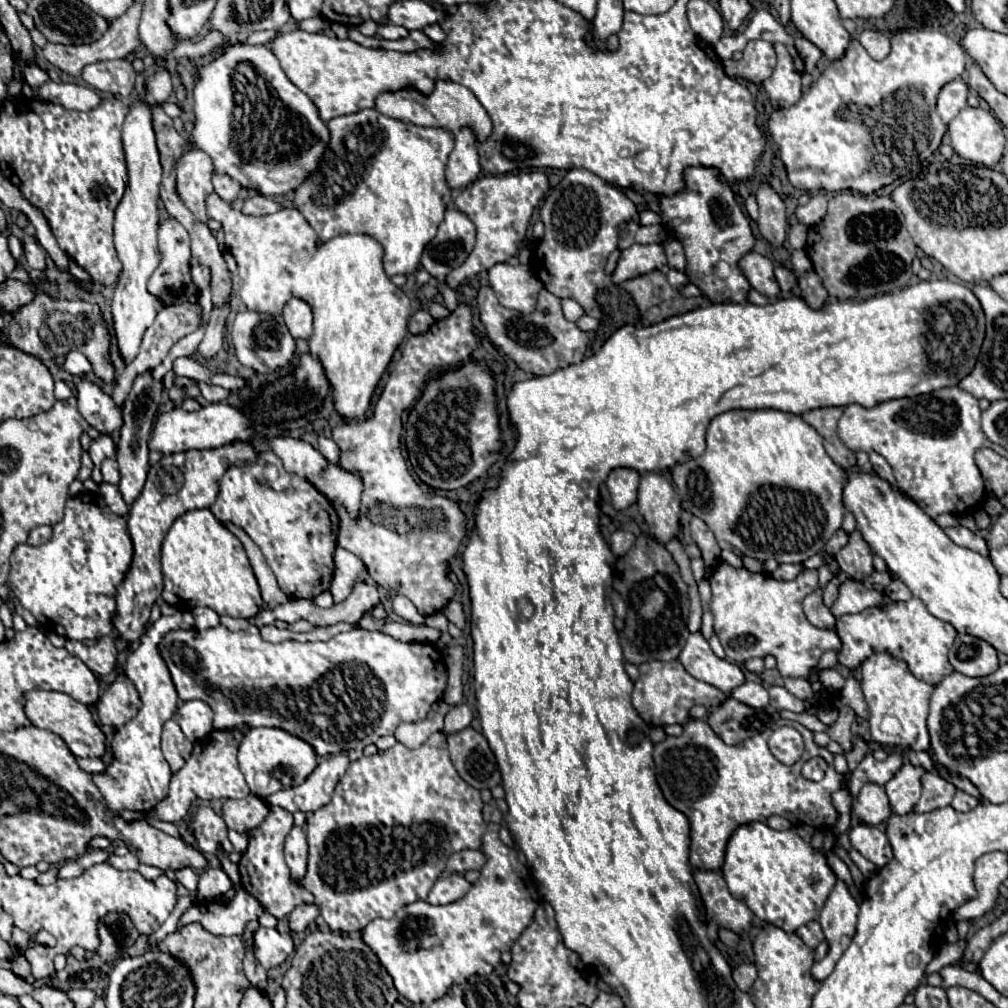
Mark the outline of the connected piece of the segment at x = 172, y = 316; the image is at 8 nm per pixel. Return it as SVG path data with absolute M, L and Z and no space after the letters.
M168 306L164 310L158 312L154 324L146 330L144 338L142 338L142 346L138 356L126 366L126 370L116 378L114 388L112 388L112 400L116 406L122 406L126 396L132 390L134 378L148 372L150 368L158 366L168 350L186 334L190 334L194 330L192 324L182 324L180 314L184 310L178 306Z

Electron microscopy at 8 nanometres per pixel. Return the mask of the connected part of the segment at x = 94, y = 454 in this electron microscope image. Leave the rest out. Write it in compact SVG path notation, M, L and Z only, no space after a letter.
M100 432L100 436L98 436L98 438L94 438L94 440L90 442L88 454L90 454L92 462L94 462L94 470L92 470L91 478L96 482L96 484L100 484L100 482L102 482L100 464L102 464L106 458L110 458L110 456L114 456L114 454L116 454L116 442L114 442L112 434Z

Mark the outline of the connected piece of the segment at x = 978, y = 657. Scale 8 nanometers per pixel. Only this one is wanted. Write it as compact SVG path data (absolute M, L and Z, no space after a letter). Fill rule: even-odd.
M958 634L948 660L956 672L964 676L988 676L998 670L998 654L984 640L970 634Z

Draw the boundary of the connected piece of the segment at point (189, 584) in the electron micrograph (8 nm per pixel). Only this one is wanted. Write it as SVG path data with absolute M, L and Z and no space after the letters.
M208 508L176 518L162 544L162 574L162 598L178 610L208 606L232 618L254 618L262 610L260 588L242 542Z

